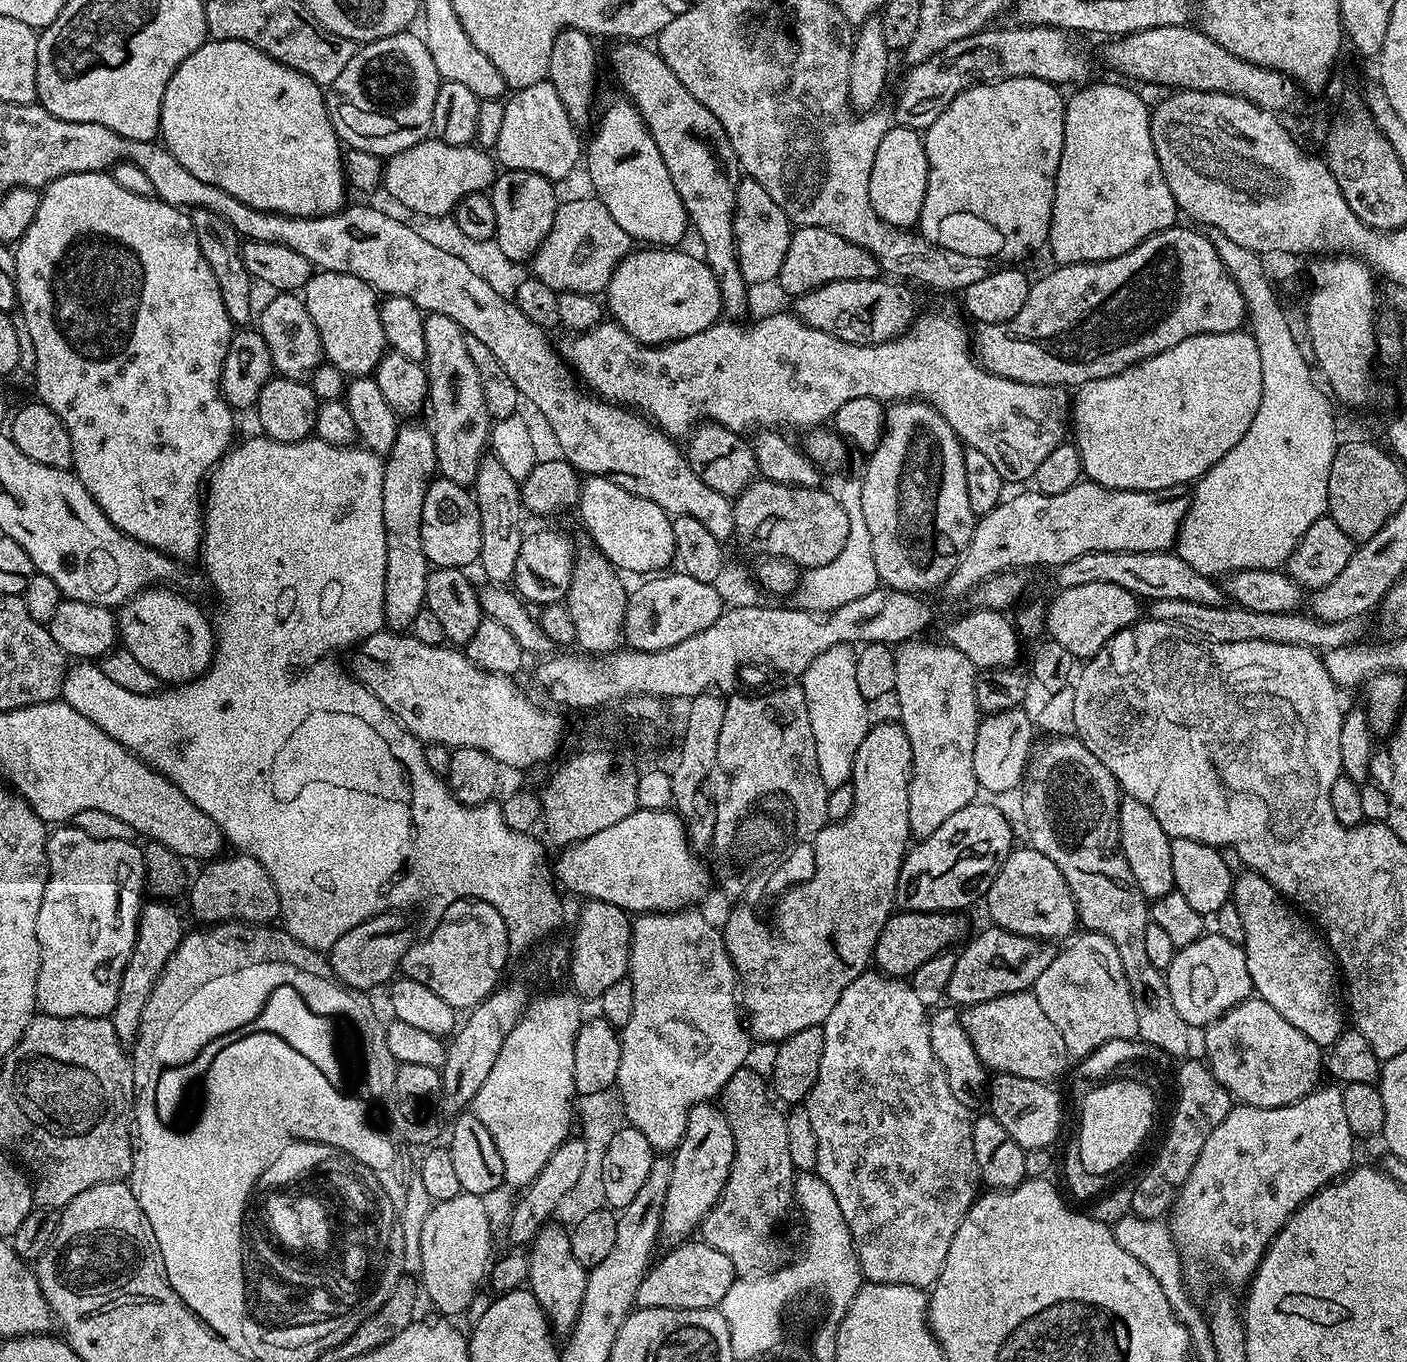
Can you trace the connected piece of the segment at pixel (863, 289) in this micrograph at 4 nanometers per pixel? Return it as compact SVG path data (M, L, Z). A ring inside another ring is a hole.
M877 278L875 280L843 280L842 282L826 282L826 286L818 286L806 294L795 297L794 314L803 324L814 330L822 330L842 342L851 344L887 344L897 339L913 327L918 315L916 296L909 285L897 282L892 278Z

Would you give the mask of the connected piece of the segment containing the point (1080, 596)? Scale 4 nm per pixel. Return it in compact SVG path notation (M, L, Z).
M1089 582L1086 586L1060 588L1052 601L1047 601L1044 627L1054 642L1059 642L1065 650L1080 662L1087 662L1118 630L1129 628L1141 619L1141 601L1130 590L1122 590L1114 582Z

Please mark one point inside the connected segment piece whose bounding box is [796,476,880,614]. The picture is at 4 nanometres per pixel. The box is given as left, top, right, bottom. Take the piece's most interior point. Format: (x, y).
(852, 574)

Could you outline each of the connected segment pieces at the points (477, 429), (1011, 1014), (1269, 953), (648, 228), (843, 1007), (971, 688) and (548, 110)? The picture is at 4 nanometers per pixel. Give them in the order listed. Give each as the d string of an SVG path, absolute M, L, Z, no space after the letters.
M429 312L424 317L424 329L426 354L422 365L428 373L426 427L434 438L436 467L443 479L472 486L490 444L490 417L486 398L482 398L482 378L478 378L478 366L474 366L470 350L466 350L466 334L454 318Z
M1031 991L1002 994L990 1002L978 1002L960 1012L960 1021L974 1042L978 1058L992 1074L1056 1082L1070 1063L1066 1042Z
M1251 870L1241 873L1232 881L1230 902L1242 918L1242 947L1255 995L1274 1006L1310 1042L1327 1050L1346 1031L1346 1012L1341 1001L1340 1004L1336 1001L1338 965L1332 949L1323 935L1262 874Z
M619 99L605 106L600 125L592 136L592 145L586 148L588 176L592 179L591 191L596 199L604 203L606 210L610 210L610 218L614 218L614 222L618 222L618 226L622 226L622 230L626 230L633 241L648 246L679 245L679 240L690 232L688 212L682 206L682 198L678 198L678 190L674 190L674 182L670 182L666 162L662 162L662 154L658 154L658 146L654 146L654 138L650 138L650 130L644 125L640 111L631 100Z
M865 970L858 978L854 978L854 982L850 982L850 986L846 986L846 990L842 990L842 998L838 998L834 1010L830 1010L830 1018L826 1018L822 1025L822 1066L818 1066L818 1082L814 1082L806 1101L810 1123L814 1125L814 1138L818 1138L818 1158L814 1171L822 1178L822 1182L826 1182L826 1186L830 1186L834 1199L842 1210L842 1218L846 1218L846 1226L856 1247L863 1279L874 1284L897 1284L925 1290L931 1289L938 1274L942 1274L950 1242L954 1242L954 1234L958 1234L962 1218L966 1218L970 1206L982 1188L978 1162L974 1158L974 1116L970 1109L958 1102L958 1098L954 1098L954 1090L950 1090L950 1082L946 1082L946 1074L938 1058L934 1058L934 1050L930 1050L929 1015L929 1009L925 1008L922 1002L918 1002L907 979L886 976L879 970Z
M923 639L909 640L895 649L896 690L894 700L900 703L898 723L910 738L912 751L912 777L908 783L910 810L908 811L908 830L913 837L923 838L934 834L950 814L962 810L962 806L977 799L978 785L974 778L974 738L982 713L976 704L976 677L978 669L962 654L962 650L949 644L923 644Z
M546 79L534 82L534 86L515 89L511 95L504 106L506 114L494 149L495 159L513 172L542 174L553 182L566 179L575 170L576 163L579 160L581 163L582 144L580 148L581 133L566 114L566 106L562 98L558 98L558 90L554 90Z

